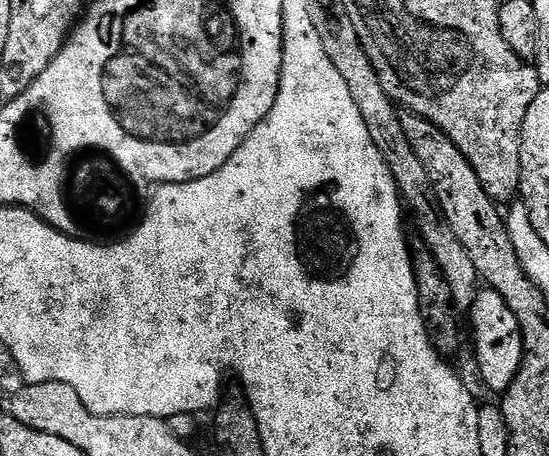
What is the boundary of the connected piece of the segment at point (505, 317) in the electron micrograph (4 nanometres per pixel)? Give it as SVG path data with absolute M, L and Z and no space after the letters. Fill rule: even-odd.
M484 288L476 295L470 317L472 342L476 345L476 362L480 365L481 380L497 392L508 390L524 359L524 340L518 316L510 312L510 304L506 304L498 292Z

